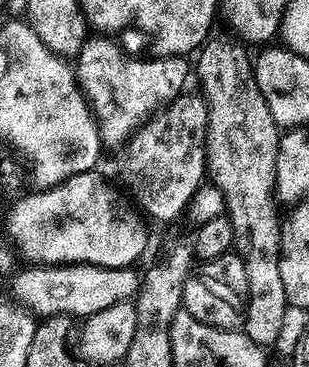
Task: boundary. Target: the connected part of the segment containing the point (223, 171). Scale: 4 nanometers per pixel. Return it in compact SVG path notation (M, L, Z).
M209 40L200 47L198 57L200 59L194 62L194 74L200 77L199 89L202 91L204 102L208 106L208 130L204 133L204 156L206 159L206 174L212 185L221 190L224 197L224 209L227 213L230 224L234 228L234 250L240 255L246 268L246 280L248 281L248 311L244 317L243 331L250 336L250 340L254 340L262 347L271 347L271 342L276 342L280 338L280 333L284 330L284 321L288 318L290 307L286 300L286 288L282 288L282 272L278 272L278 260L280 259L280 227L282 225L282 214L276 211L278 207L278 195L276 193L276 161L278 160L278 148L280 147L280 139L282 137L281 127L277 126L274 116L270 116L270 108L266 104L266 100L262 96L262 92L258 88L254 77L253 67L250 65L250 54L248 54L243 45L239 41L232 42L215 42Z

